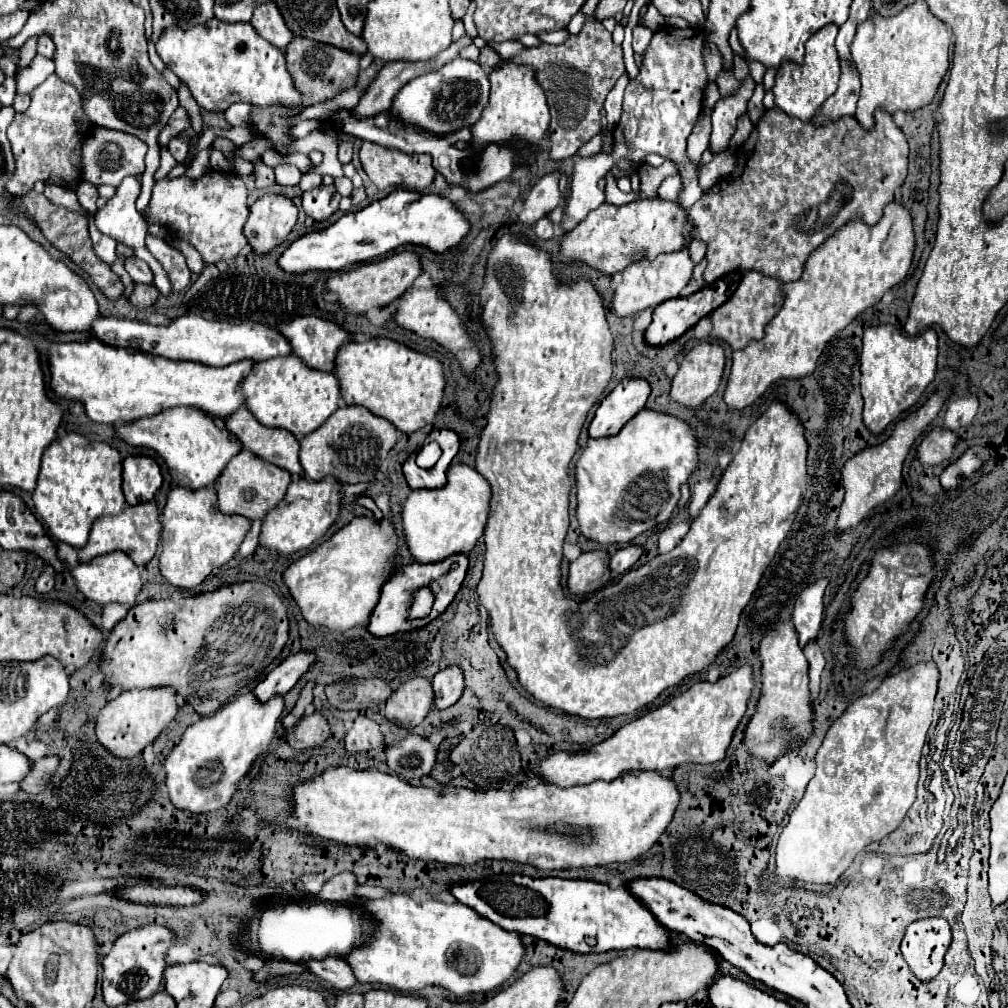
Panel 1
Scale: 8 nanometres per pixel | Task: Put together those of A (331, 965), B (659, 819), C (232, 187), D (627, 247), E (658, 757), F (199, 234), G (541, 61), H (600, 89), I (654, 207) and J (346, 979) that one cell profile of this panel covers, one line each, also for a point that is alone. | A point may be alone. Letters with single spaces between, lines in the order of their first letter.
A J
B
C F
D I
E
G H

